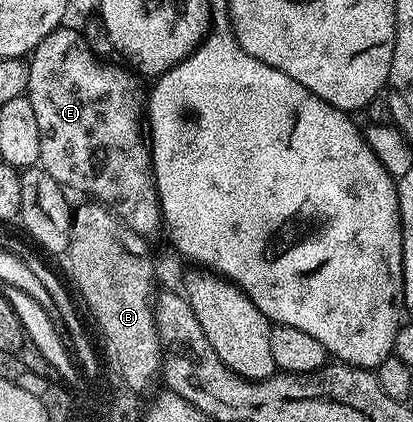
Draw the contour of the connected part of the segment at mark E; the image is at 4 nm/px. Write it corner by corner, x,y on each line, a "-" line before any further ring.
62,26
53,29
30,53
27,97
33,102
37,130
41,130
39,164
58,184
89,192
93,195
90,197
108,205
140,236
151,238
155,231
160,231
161,213
151,170
151,152
145,139
145,96
139,93
140,81
134,71
111,63
102,62
90,52
82,31

